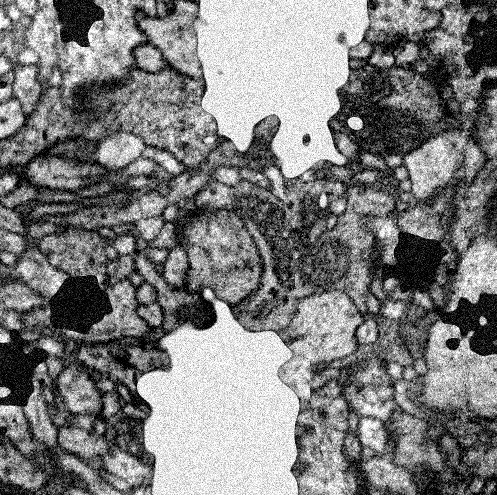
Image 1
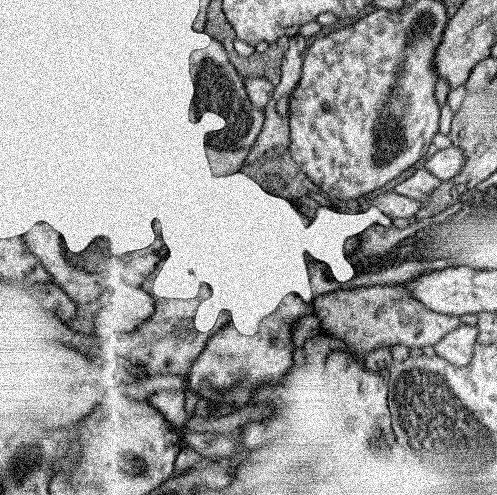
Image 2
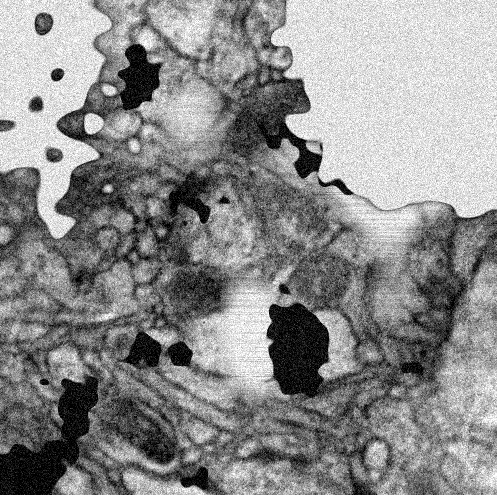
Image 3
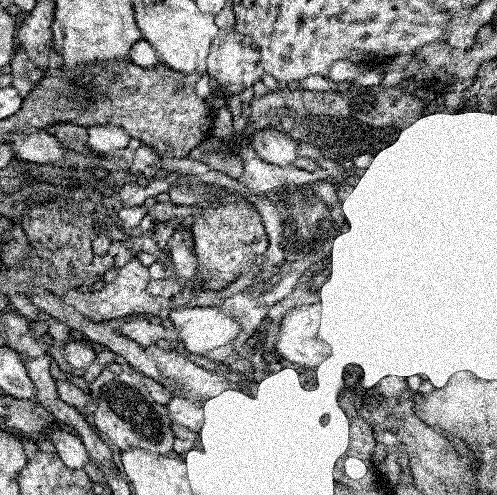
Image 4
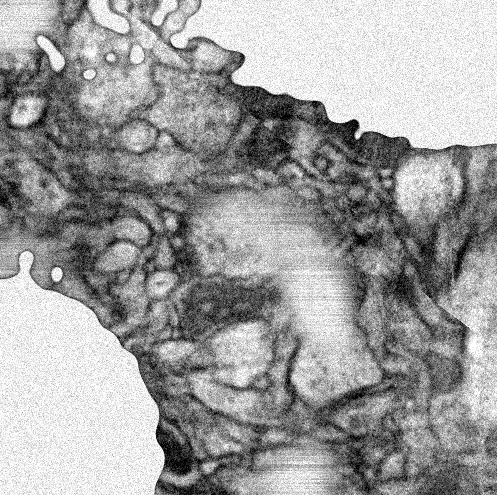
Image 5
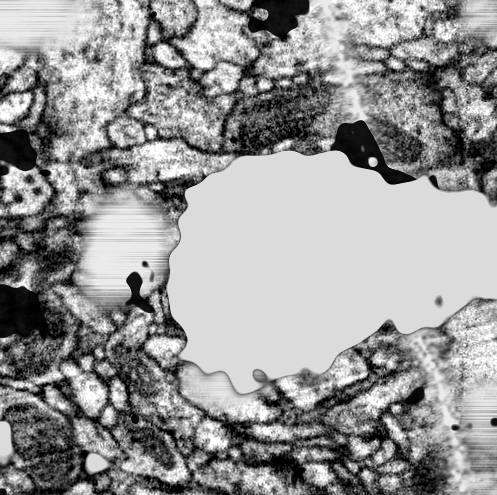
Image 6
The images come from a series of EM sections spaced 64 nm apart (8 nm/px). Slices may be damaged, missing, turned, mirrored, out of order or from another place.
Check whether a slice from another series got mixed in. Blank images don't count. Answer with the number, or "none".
2

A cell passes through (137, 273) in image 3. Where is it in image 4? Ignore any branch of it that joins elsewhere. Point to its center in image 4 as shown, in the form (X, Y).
(161, 270)

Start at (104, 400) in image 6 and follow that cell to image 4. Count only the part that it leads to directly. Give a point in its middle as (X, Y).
(80, 357)

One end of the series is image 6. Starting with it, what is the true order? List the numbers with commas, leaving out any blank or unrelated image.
6, 5, 3, 1, 4

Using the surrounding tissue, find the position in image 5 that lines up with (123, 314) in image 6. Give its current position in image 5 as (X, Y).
(137, 318)

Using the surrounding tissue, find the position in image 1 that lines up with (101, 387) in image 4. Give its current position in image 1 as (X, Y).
(104, 423)

